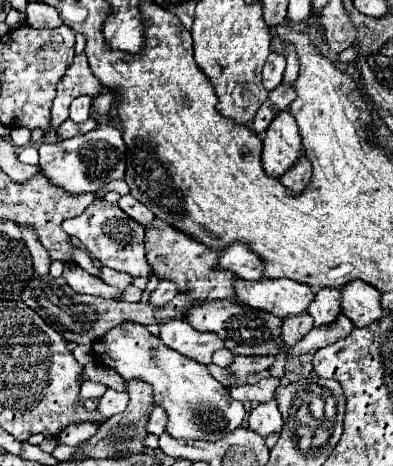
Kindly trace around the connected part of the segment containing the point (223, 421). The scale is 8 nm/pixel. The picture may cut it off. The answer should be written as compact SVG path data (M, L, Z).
M125 321L117 327L113 327L107 335L99 337L93 343L93 355L95 361L105 367L113 367L125 381L129 379L141 379L145 383L149 383L153 387L153 401L155 405L163 405L165 413L167 413L167 433L175 439L205 439L205 441L219 441L221 437L229 435L231 431L235 431L237 427L241 427L243 423L243 413L245 407L241 401L235 401L229 397L229 391L215 381L205 365L197 365L195 361L183 357L181 353L167 349L159 337L153 337L143 325L139 323L131 323Z

